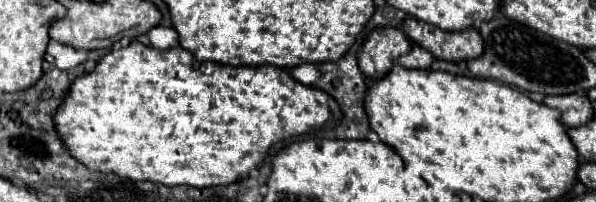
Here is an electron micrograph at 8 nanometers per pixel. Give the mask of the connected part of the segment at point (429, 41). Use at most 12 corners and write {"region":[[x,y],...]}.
{"region":[[417,18],[403,32],[439,60],[483,54],[475,28],[445,32]]}

